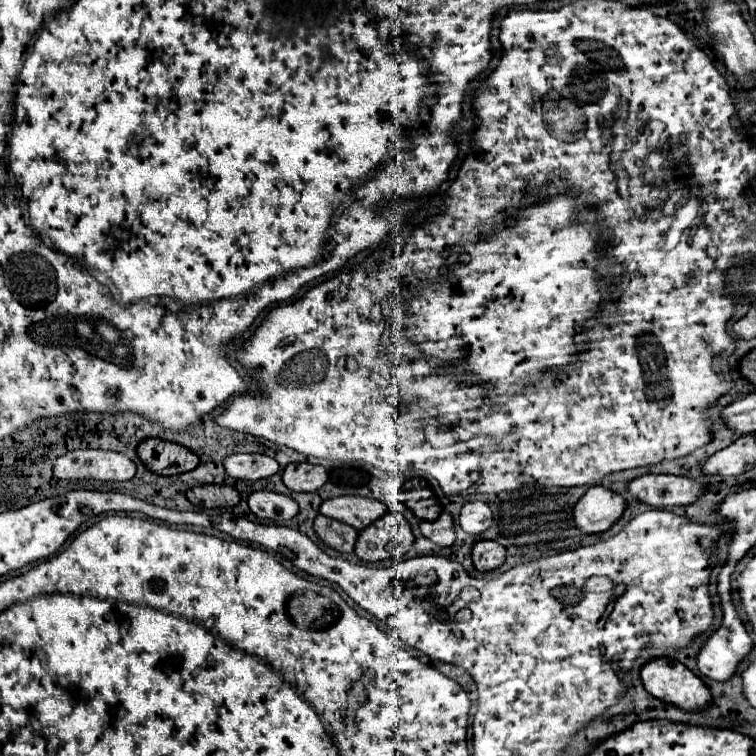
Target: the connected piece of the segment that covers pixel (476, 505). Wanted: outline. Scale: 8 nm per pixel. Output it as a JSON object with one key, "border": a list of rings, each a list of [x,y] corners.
{"border":[[[470,501],[462,507],[458,521],[468,535],[480,535],[492,527],[492,511],[482,501]]]}

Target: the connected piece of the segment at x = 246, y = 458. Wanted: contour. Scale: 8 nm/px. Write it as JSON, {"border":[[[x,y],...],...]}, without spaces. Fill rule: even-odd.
{"border":[[[236,453],[228,455],[222,461],[226,473],[234,479],[246,479],[246,481],[258,481],[264,477],[272,477],[280,471],[280,465],[276,459],[262,455],[262,453]]]}

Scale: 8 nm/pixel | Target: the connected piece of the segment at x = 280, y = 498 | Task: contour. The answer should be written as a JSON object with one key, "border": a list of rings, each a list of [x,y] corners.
{"border":[[[254,491],[248,497],[248,505],[256,517],[272,521],[288,521],[298,513],[298,505],[294,499],[272,491]]]}

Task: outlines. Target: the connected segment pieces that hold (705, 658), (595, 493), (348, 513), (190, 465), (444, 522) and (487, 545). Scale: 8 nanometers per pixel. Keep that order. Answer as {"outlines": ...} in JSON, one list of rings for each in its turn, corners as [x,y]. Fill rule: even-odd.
{"outlines":[[[[722,599],[724,621],[718,631],[704,643],[698,653],[698,669],[708,679],[728,681],[736,673],[740,661],[752,651],[754,641],[750,639],[744,621],[732,605],[732,599]]],[[[590,487],[574,507],[576,527],[584,533],[608,531],[624,513],[626,499],[606,487]]],[[[346,495],[346,497],[334,497],[324,501],[320,505],[320,513],[362,531],[368,525],[372,525],[372,521],[380,519],[386,513],[386,505],[376,499]]],[[[146,439],[138,445],[138,457],[156,475],[180,475],[198,467],[200,459],[190,449],[164,439]]],[[[442,511],[436,521],[422,521],[420,531],[426,539],[430,539],[432,543],[436,543],[440,547],[450,547],[456,541],[452,515],[448,511]]],[[[478,541],[472,547],[472,563],[476,571],[492,571],[506,561],[506,549],[498,541]]]]}

